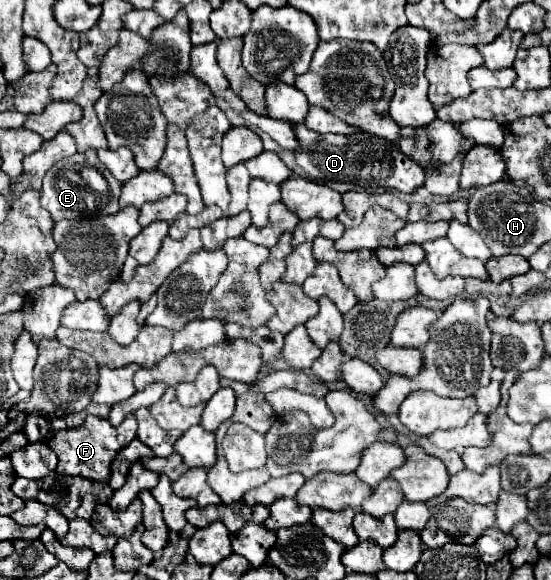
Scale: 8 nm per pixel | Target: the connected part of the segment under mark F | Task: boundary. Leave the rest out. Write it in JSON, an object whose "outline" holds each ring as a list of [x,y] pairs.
{"outline":[[[129,415],[121,423],[121,427],[113,427],[107,419],[87,417],[85,425],[77,427],[77,429],[67,429],[67,431],[55,433],[55,437],[49,441],[49,447],[59,457],[57,473],[83,477],[83,479],[91,479],[91,481],[97,481],[97,483],[109,483],[113,459],[117,457],[117,453],[121,449],[125,449],[125,445],[129,445],[129,441],[135,439],[135,433],[137,433],[135,415]]]}

